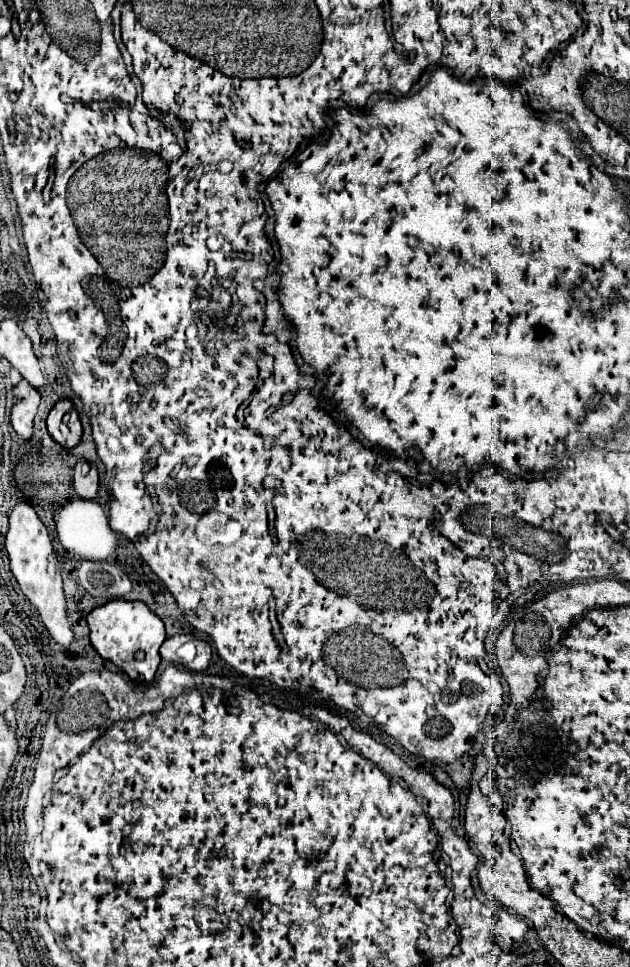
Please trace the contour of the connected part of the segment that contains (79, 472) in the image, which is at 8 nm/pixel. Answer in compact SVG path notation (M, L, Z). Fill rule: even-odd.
M86 460L76 462L74 468L74 488L82 498L96 498L98 494L98 470Z

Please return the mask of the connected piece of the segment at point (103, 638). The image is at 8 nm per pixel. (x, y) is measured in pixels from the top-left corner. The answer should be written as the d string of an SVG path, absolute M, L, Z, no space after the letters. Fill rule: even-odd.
M110 600L108 604L94 608L86 620L90 626L90 642L104 660L114 662L118 668L122 668L136 686L146 686L154 680L156 668L160 664L158 648L164 642L166 632L162 620L154 612L150 612L144 602ZM138 650L146 654L142 660L134 656Z

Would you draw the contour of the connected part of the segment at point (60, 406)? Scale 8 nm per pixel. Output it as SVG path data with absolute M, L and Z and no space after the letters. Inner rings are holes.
M62 398L48 414L48 432L64 448L74 448L82 436L82 424L70 398Z

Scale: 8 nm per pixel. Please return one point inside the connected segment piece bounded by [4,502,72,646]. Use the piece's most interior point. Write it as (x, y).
(32, 559)

